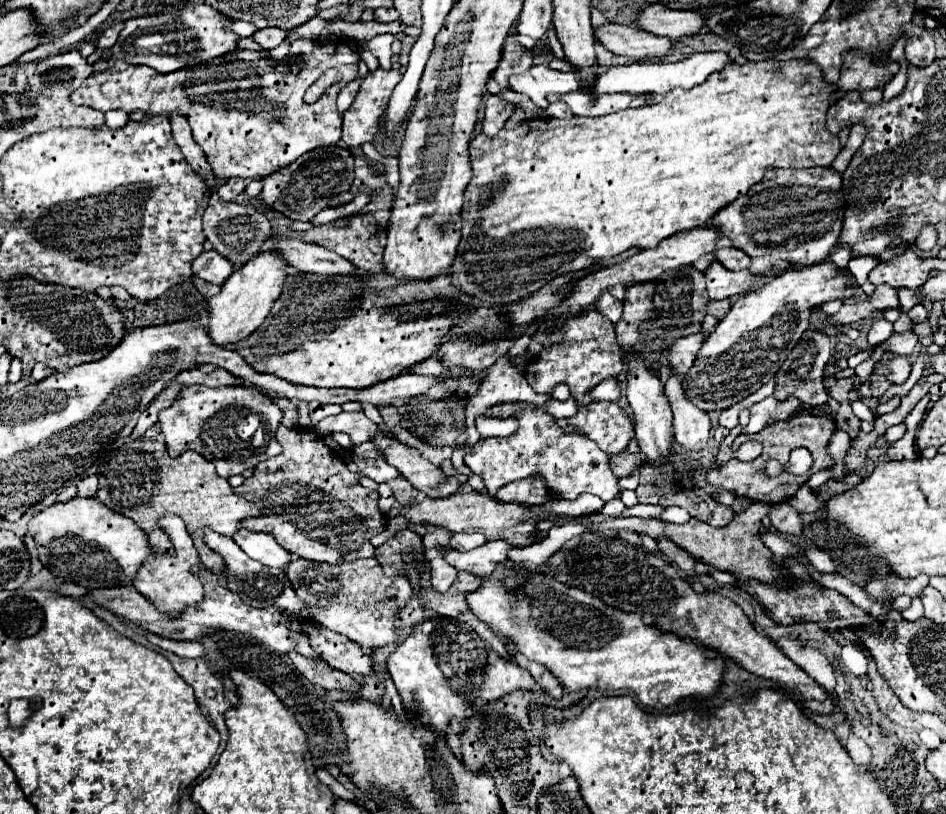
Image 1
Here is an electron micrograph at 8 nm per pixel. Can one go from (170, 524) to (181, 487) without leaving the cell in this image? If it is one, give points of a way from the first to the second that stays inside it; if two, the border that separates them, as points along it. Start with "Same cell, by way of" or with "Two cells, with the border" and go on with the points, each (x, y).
Two cells, with the border (168, 538), (159, 530), (157, 518), (160, 518), (161, 514), (173, 513), (178, 515), (186, 524), (186, 529), (189, 536), (192, 536), (197, 554)

